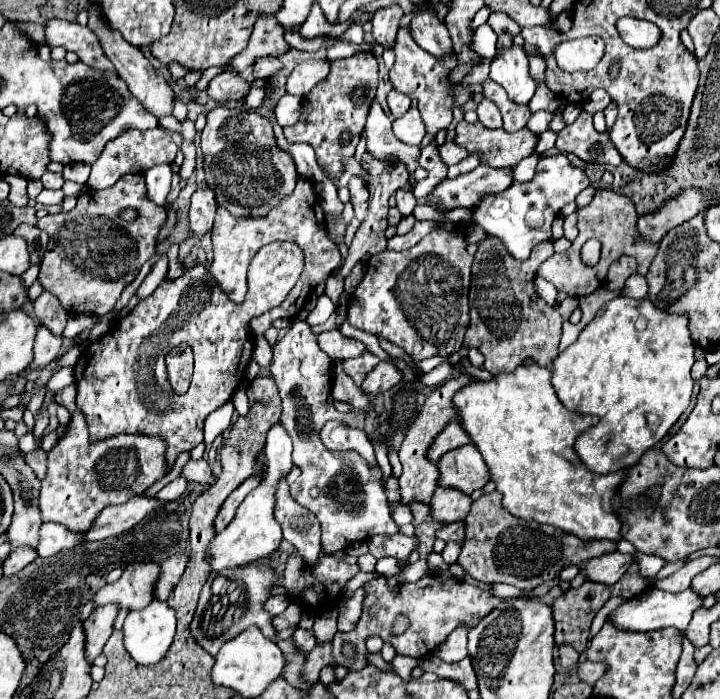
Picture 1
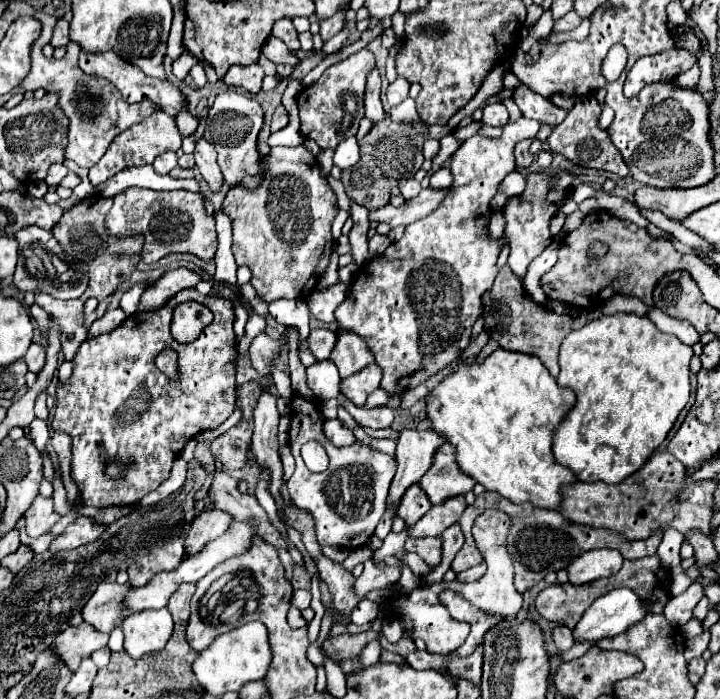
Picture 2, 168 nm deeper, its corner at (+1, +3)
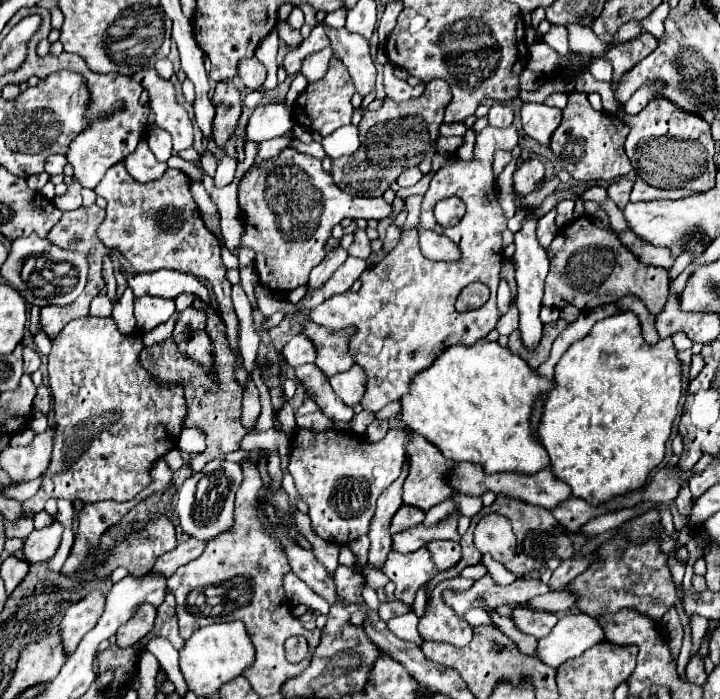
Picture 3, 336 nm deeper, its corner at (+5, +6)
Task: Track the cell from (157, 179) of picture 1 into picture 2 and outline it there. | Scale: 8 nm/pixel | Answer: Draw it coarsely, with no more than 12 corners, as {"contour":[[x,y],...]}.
{"contour":[[163,152],[153,162],[155,172],[169,174],[177,166],[175,152]]}

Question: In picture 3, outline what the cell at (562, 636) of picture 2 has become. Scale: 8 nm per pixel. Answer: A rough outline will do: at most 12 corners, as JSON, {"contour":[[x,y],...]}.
{"contour":[[525,607],[513,611],[519,631],[543,639],[559,617]]}

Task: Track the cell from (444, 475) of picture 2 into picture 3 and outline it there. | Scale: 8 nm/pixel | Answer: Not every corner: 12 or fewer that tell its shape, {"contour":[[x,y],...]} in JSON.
{"contour":[[421,435],[407,441],[403,503],[429,511],[457,491],[451,461]]}

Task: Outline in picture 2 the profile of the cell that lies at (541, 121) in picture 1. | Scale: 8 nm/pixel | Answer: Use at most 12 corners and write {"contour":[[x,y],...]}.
{"contour":[[541,124],[467,138],[439,208],[335,318],[389,396],[471,344],[505,236],[489,204]]}

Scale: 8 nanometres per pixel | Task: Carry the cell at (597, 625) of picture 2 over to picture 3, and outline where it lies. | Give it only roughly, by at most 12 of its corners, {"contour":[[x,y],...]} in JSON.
{"contour":[[565,615],[539,639],[549,667],[579,657],[605,631],[595,615]]}

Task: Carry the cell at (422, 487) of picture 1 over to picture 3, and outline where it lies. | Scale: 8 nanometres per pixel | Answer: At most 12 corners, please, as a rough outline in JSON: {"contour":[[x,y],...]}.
{"contour":[[401,507],[391,519],[391,533],[423,523],[425,511]]}

